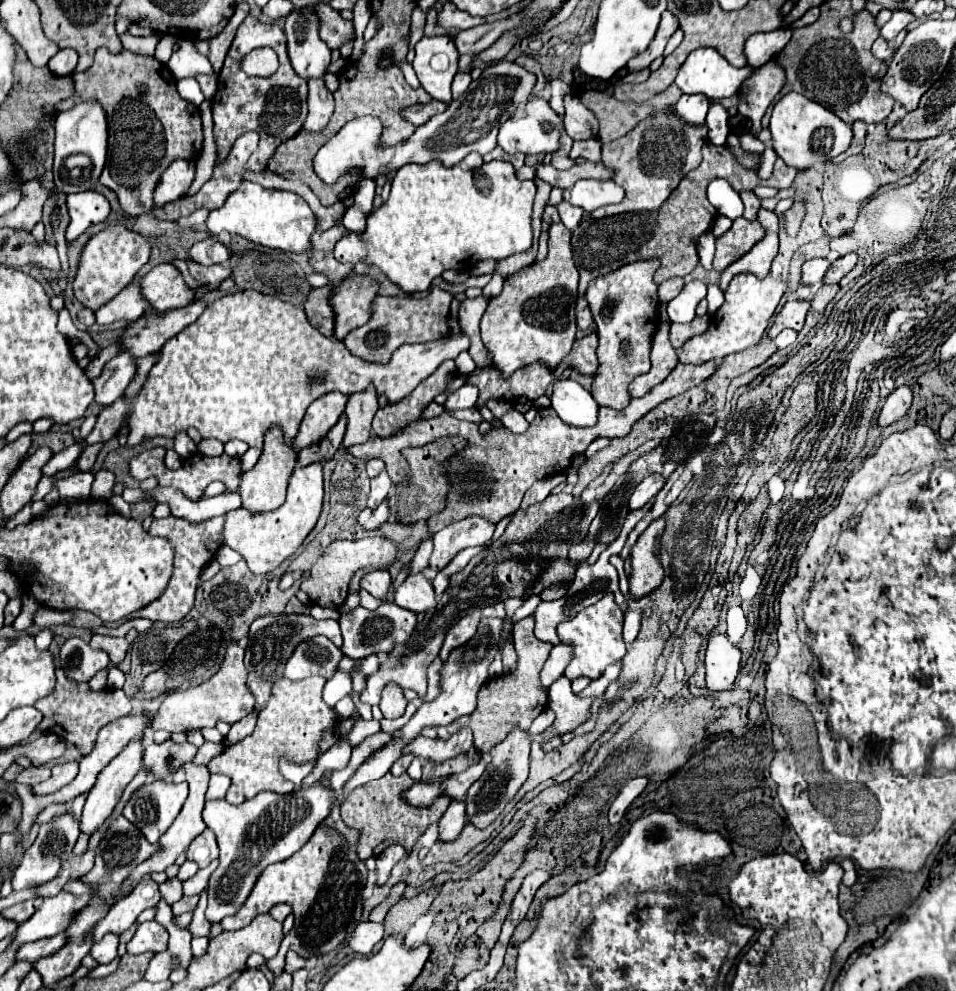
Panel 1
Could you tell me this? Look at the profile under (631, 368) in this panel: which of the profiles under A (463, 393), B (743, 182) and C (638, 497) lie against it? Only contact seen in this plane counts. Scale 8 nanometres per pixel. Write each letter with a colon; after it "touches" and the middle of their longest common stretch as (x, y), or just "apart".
A: apart
B: touches (624, 265)
C: apart

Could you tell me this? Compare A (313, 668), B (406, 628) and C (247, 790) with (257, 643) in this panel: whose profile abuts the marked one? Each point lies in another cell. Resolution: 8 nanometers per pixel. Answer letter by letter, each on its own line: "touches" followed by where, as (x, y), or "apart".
A: touches (304, 641)
B: touches (340, 632)
C: touches (271, 690)

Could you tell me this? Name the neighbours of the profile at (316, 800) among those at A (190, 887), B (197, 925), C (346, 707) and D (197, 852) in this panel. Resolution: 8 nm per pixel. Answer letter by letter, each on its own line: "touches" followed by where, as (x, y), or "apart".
A: touches (211, 874)
B: touches (205, 908)
C: apart
D: touches (215, 839)

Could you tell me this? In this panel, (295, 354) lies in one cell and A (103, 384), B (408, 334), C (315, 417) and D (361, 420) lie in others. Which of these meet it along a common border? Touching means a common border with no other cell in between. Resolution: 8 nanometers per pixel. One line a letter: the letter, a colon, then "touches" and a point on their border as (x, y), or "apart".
A: touches (114, 401)
B: touches (392, 353)
C: touches (312, 403)
D: touches (366, 389)

